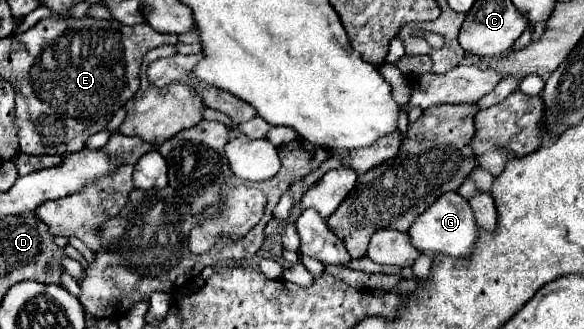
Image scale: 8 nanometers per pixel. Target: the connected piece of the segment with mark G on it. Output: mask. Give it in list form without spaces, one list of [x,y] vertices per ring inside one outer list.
[[[444,193],[432,207],[428,207],[422,215],[416,217],[414,225],[410,225],[408,229],[408,239],[414,249],[430,257],[434,257],[436,253],[444,253],[454,259],[472,257],[478,243],[478,225],[474,221],[468,199],[458,193]]]

